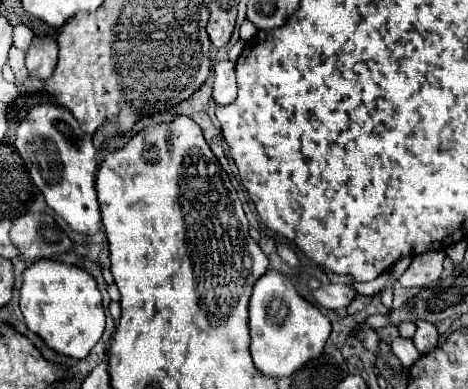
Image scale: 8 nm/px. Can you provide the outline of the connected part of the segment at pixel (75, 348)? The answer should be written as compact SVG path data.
M40 259L24 271L20 311L24 315L26 327L32 333L40 335L50 349L78 361L88 357L106 327L102 295L96 287L94 277L80 267L50 259Z

